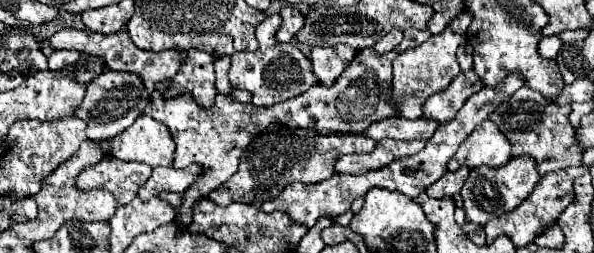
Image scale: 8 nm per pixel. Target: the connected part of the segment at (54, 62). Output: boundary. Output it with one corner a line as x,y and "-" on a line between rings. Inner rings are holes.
58,49
58,51
54,51
54,53
48,57
48,69
50,69
50,71
58,71
58,69
62,69
62,67
78,61
78,59
80,59
80,53
78,53
78,51

